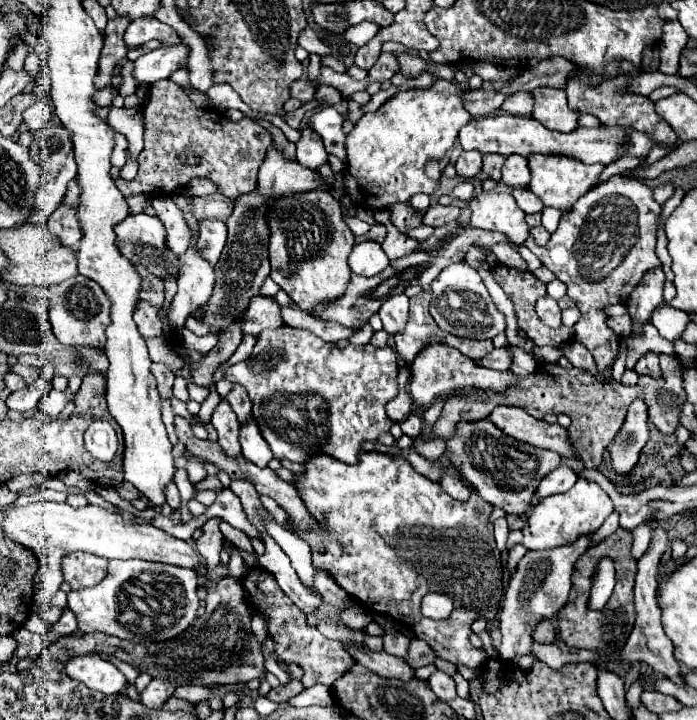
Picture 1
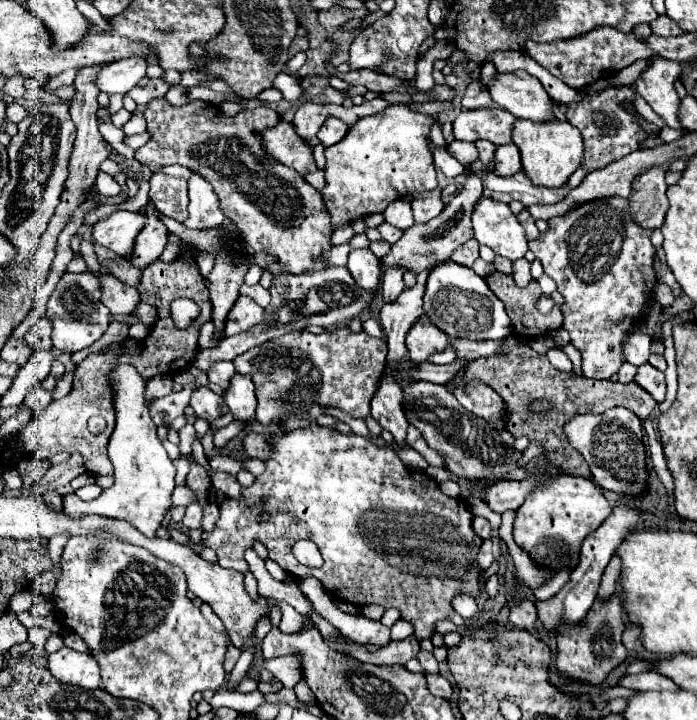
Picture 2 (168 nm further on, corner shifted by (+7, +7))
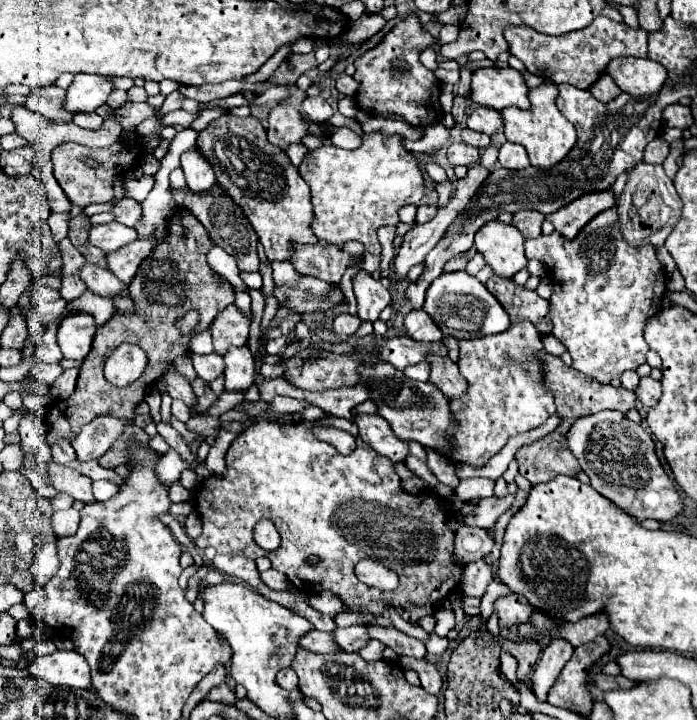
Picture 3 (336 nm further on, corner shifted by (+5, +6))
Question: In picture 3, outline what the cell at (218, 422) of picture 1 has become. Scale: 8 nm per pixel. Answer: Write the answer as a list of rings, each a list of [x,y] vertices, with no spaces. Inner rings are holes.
[[[173,365],[167,369],[167,373],[165,373],[163,377],[165,377],[165,381],[167,381],[167,393],[169,393],[173,399],[181,399],[181,401],[183,401],[185,405],[189,405],[189,407],[197,401],[197,395],[195,395],[195,391],[193,391],[191,383],[189,383],[183,375],[175,373]]]

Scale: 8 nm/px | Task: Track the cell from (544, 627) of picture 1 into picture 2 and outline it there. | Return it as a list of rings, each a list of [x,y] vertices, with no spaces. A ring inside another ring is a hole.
[[[527,598],[519,600],[519,604],[515,604],[515,606],[509,610],[509,622],[511,622],[515,628],[533,630],[535,620],[537,620],[537,610],[535,610],[533,602],[527,600]]]

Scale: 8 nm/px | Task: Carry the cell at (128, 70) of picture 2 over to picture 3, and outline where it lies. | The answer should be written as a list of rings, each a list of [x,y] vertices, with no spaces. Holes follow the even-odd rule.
[[[79,73],[67,89],[65,109],[71,113],[89,113],[101,107],[115,89],[111,77],[99,77],[95,73]]]

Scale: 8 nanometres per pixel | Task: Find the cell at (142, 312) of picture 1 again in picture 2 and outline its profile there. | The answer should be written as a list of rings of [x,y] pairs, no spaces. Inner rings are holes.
[[[99,272],[99,284],[101,284],[101,302],[109,308],[109,312],[115,314],[133,314],[137,304],[141,302],[139,292],[133,286],[123,284],[111,274]]]

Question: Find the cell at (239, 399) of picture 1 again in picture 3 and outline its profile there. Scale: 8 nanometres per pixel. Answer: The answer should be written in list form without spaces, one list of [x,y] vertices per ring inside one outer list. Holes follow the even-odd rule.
[[[209,353],[209,355],[191,355],[193,359],[193,367],[197,371],[197,375],[201,379],[205,379],[207,383],[215,381],[217,377],[223,375],[223,357],[217,355],[217,353]]]

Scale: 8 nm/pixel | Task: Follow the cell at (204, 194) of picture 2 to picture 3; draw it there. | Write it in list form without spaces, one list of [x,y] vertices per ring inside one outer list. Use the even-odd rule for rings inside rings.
[[[195,147],[181,155],[181,169],[183,169],[187,185],[193,193],[205,193],[205,191],[213,189],[213,185],[215,185],[213,169]]]

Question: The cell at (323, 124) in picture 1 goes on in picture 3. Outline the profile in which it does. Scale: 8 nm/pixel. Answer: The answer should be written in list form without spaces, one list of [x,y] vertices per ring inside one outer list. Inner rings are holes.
[[[337,127],[337,129],[333,129],[333,133],[331,133],[331,143],[335,145],[335,147],[343,147],[343,149],[357,149],[359,145],[361,145],[361,135],[357,135],[357,133],[353,133],[351,129],[347,129],[347,127]]]

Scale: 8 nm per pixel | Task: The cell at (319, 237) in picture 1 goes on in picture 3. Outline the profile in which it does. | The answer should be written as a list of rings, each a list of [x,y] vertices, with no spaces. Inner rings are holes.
[[[225,113],[199,131],[195,147],[203,151],[203,157],[213,165],[223,191],[243,209],[265,247],[269,263],[289,261],[291,245],[295,243],[317,243],[317,237],[311,233],[311,221],[315,217],[309,187],[291,165],[287,153],[267,143],[265,127],[259,117],[249,115],[239,119]]]

